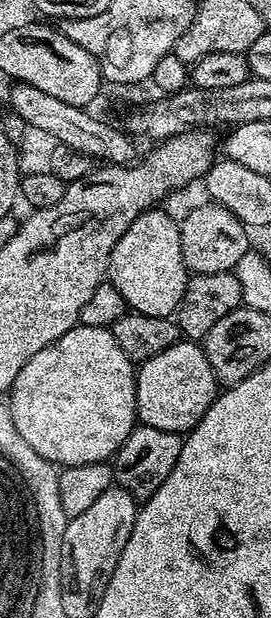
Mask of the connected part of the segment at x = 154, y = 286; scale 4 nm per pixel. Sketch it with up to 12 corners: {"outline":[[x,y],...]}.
{"outline":[[139,214],[109,255],[132,311],[172,317],[187,269],[181,229]]}

